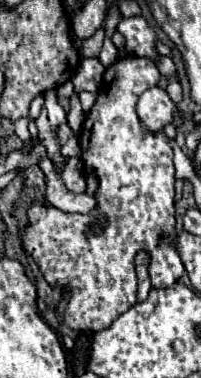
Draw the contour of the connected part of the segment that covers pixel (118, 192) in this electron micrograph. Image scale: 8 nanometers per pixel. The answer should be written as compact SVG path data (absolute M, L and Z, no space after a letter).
M128 55L112 63L106 73L104 81L100 83L96 107L90 109L82 131L80 131L80 147L82 147L82 161L86 169L98 177L96 199L98 207L86 215L64 213L52 207L36 207L30 205L28 217L30 225L22 235L24 249L32 253L40 271L44 273L46 281L56 289L66 287L70 293L64 323L70 329L80 331L100 331L106 329L120 313L128 311L136 303L136 265L134 257L138 251L148 247L156 247L162 243L170 243L174 237L174 165L172 165L172 147L164 133L150 133L138 119L136 101L138 97L158 85L160 71L154 61L144 57Z

